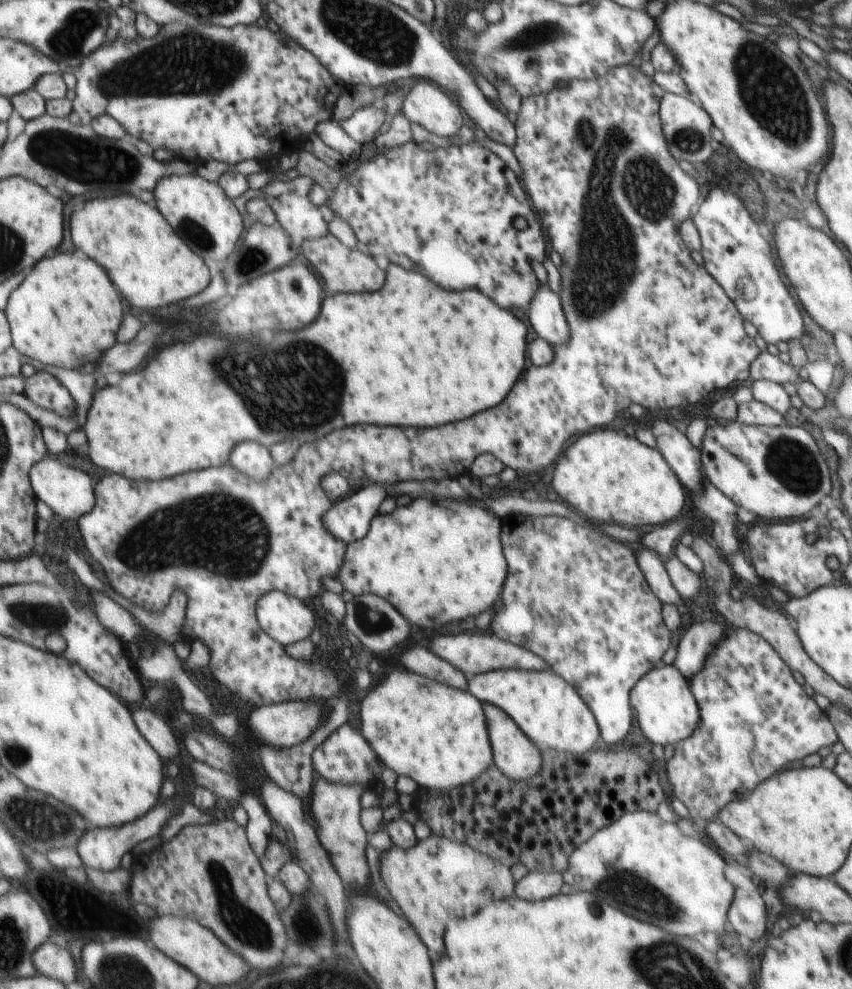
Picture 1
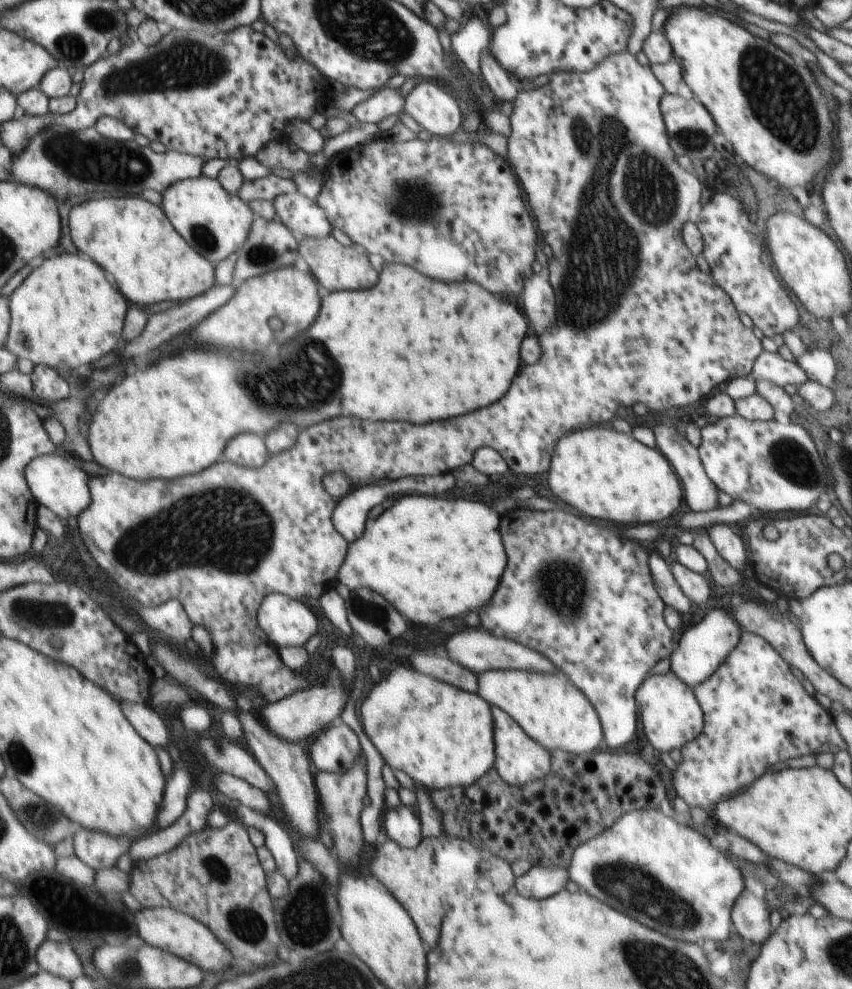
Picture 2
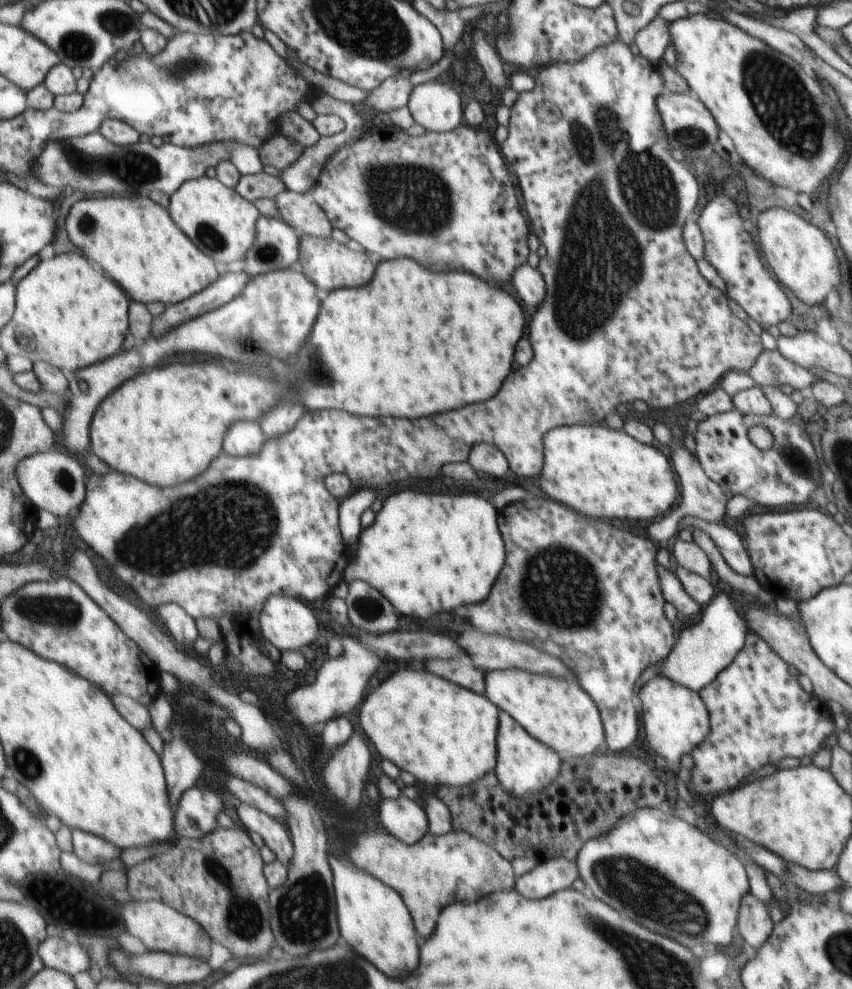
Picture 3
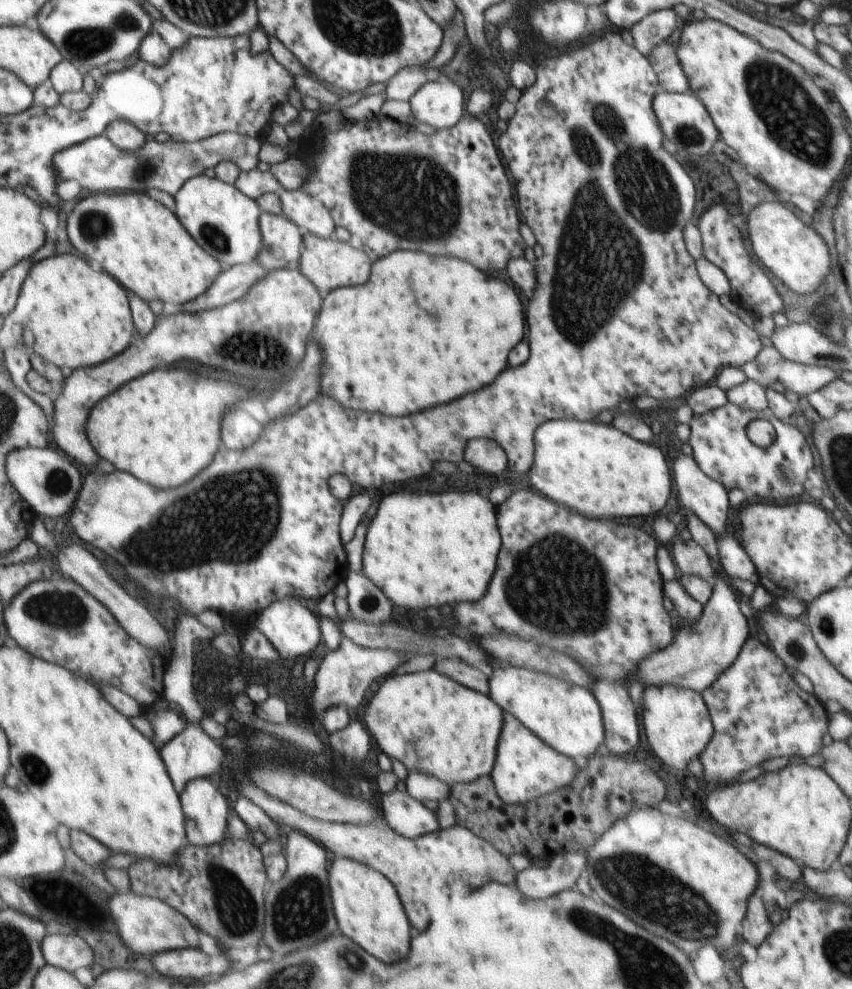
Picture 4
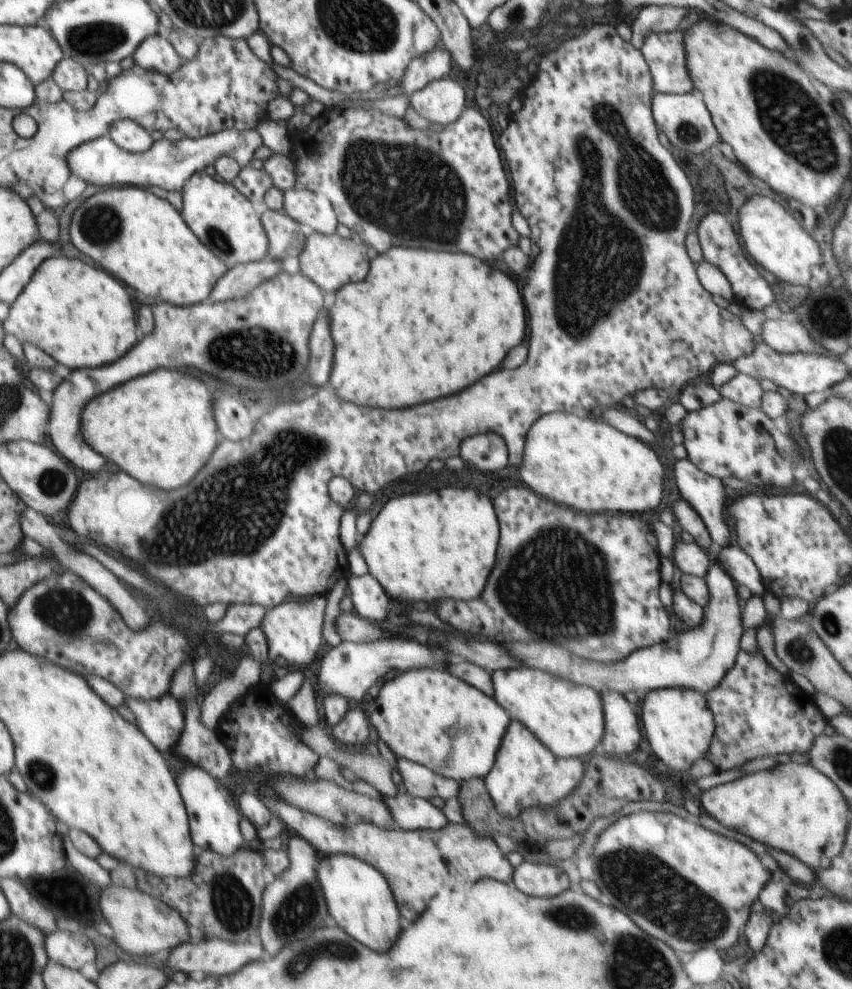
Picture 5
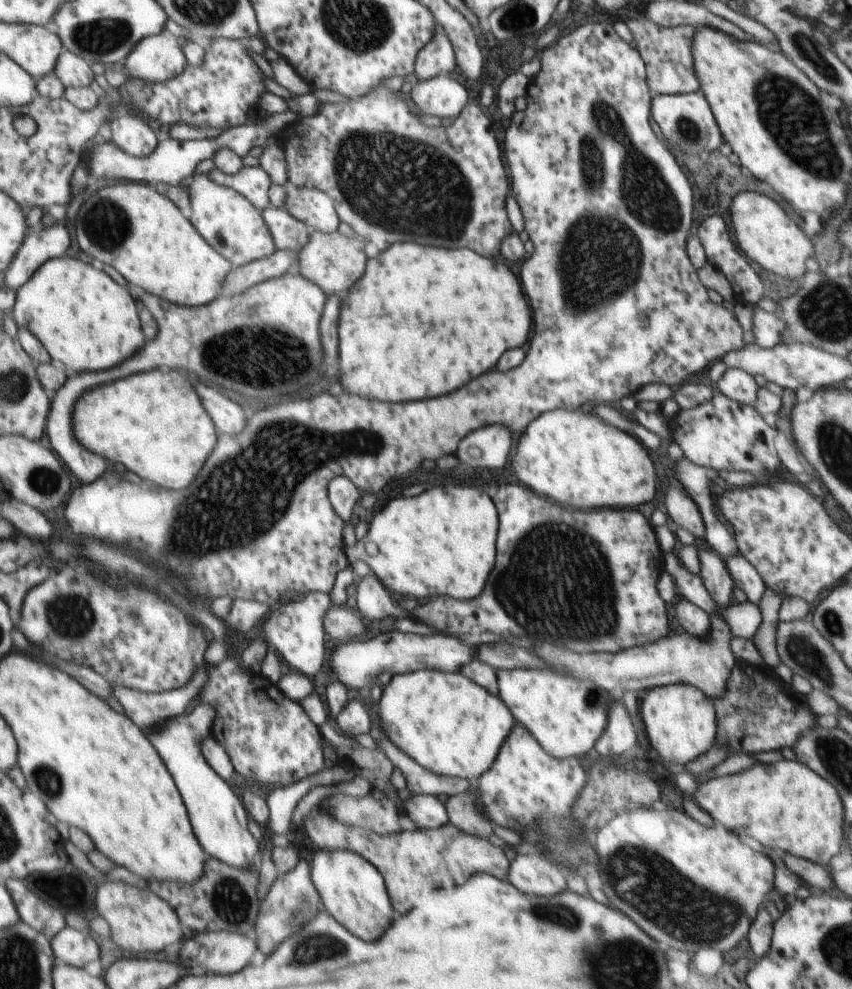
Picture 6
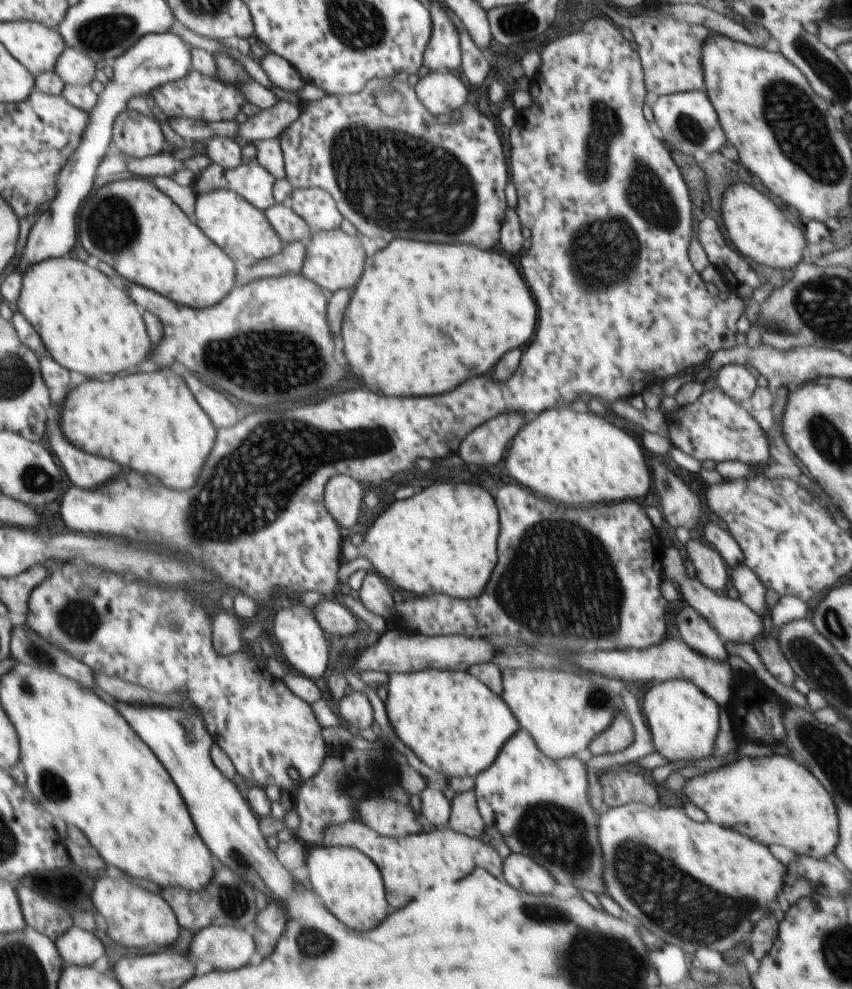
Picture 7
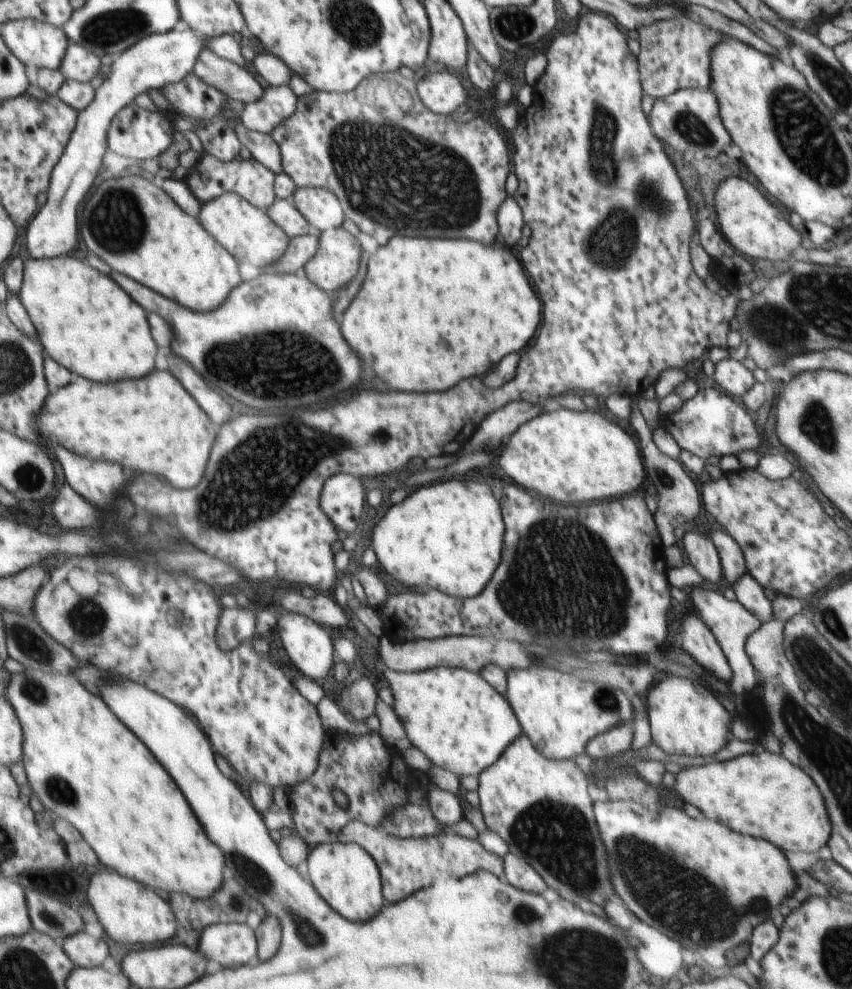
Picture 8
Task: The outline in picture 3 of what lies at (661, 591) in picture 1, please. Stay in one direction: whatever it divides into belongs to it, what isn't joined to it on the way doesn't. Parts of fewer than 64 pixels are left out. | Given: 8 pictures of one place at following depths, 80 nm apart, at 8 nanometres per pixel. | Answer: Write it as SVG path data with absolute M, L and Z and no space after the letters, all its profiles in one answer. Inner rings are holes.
M657 563L657 573L661 586L662 596L666 603L670 603L682 616L692 616L702 610L699 605L685 590L680 579L674 574L673 569L668 570Z

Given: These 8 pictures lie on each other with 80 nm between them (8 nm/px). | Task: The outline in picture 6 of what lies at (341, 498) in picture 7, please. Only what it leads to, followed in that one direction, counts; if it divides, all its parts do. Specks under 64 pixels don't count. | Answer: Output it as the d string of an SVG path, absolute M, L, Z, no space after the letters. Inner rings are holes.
M346 476L334 477L327 487L327 495L336 514L345 523L350 522L352 510L354 510L354 506L357 504L356 502L361 498L359 487L349 478L346 478Z

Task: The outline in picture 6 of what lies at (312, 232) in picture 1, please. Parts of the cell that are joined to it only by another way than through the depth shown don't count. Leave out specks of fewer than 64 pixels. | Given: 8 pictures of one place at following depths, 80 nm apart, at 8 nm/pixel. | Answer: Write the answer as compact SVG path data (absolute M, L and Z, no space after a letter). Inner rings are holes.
M292 183L286 186L284 208L308 228L330 234L338 231L340 220L333 201L325 192L308 187L294 187Z

